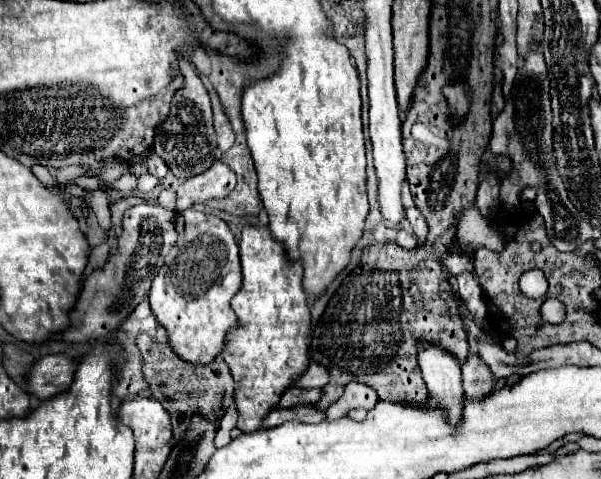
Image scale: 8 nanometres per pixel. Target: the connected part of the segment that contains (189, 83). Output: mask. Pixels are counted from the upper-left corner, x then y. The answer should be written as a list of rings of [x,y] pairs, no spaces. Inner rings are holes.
[[[181,57],[179,67],[185,77],[185,85],[181,91],[175,93],[175,97],[171,101],[171,115],[157,127],[153,151],[167,163],[169,171],[177,179],[189,179],[191,175],[197,175],[203,169],[209,169],[211,163],[215,159],[219,159],[219,155],[217,155],[219,147],[217,147],[217,139],[215,139],[211,101],[209,101],[207,89],[203,87],[191,61]]]

